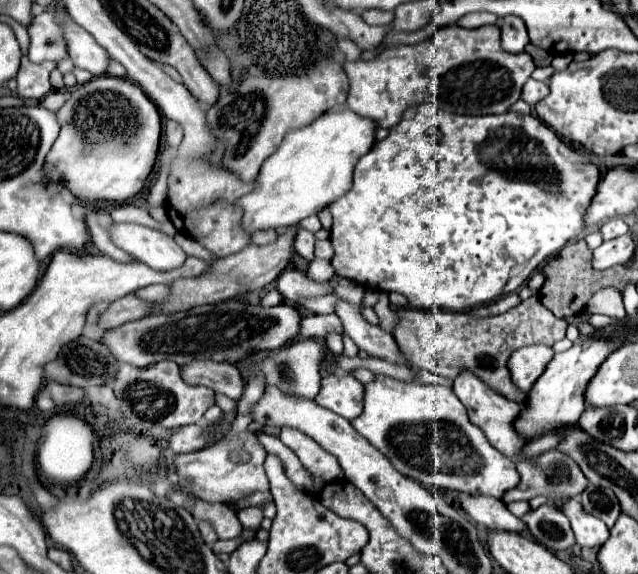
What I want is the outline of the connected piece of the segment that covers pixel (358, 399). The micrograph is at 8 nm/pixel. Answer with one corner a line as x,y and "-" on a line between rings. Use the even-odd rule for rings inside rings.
329,375
321,381
321,391
315,397
315,401
351,421
353,417
363,413
363,393
363,383
359,383
353,375

